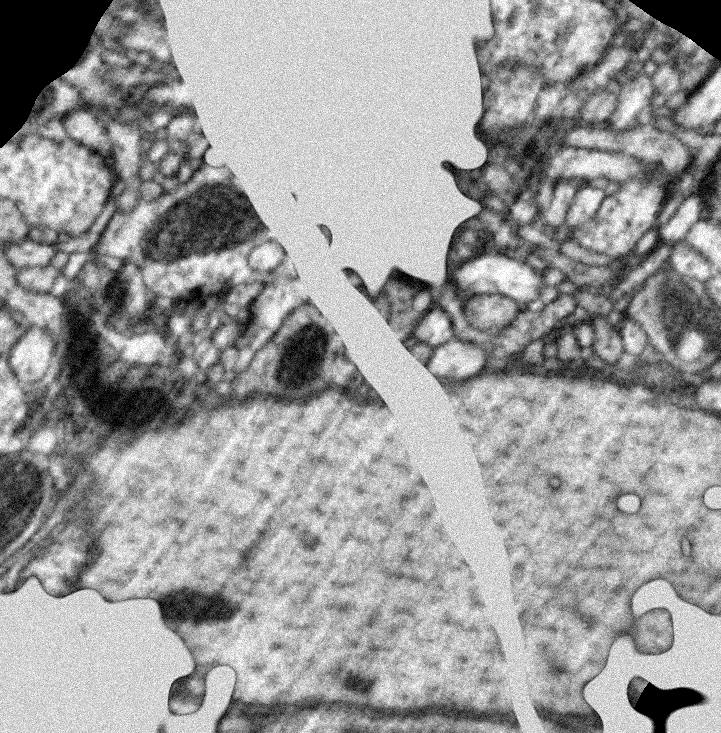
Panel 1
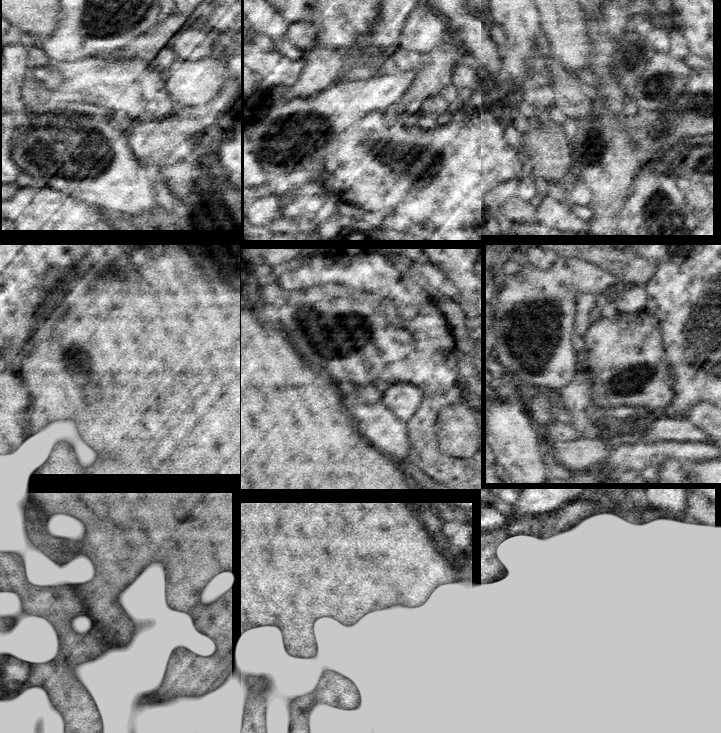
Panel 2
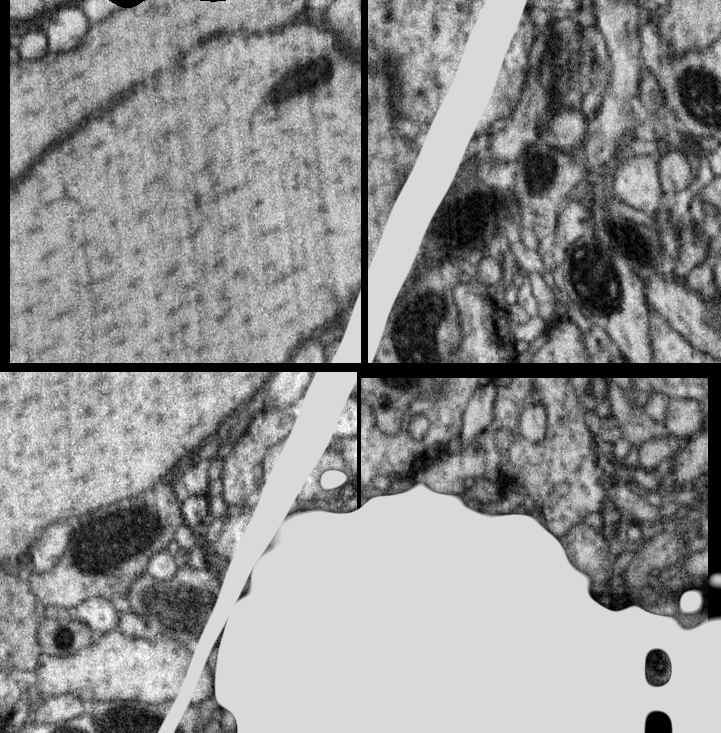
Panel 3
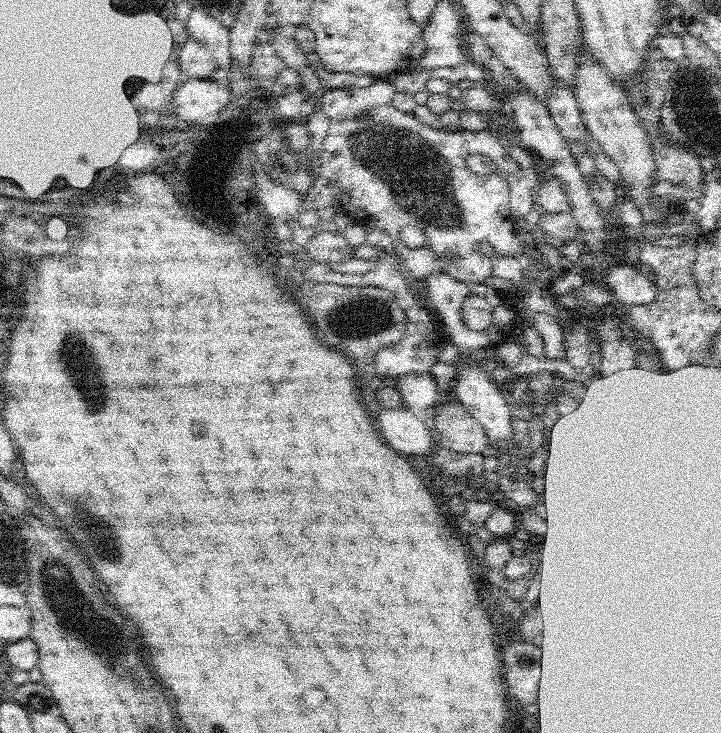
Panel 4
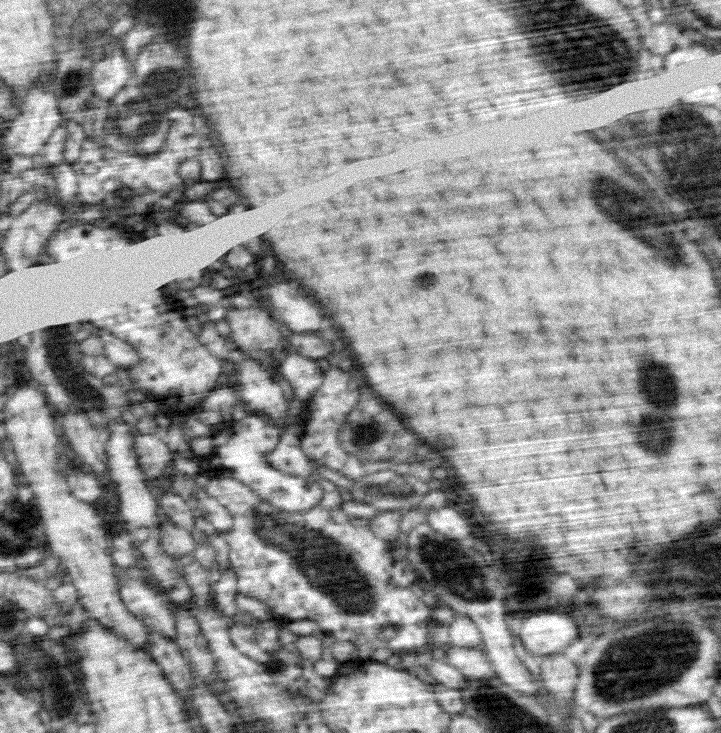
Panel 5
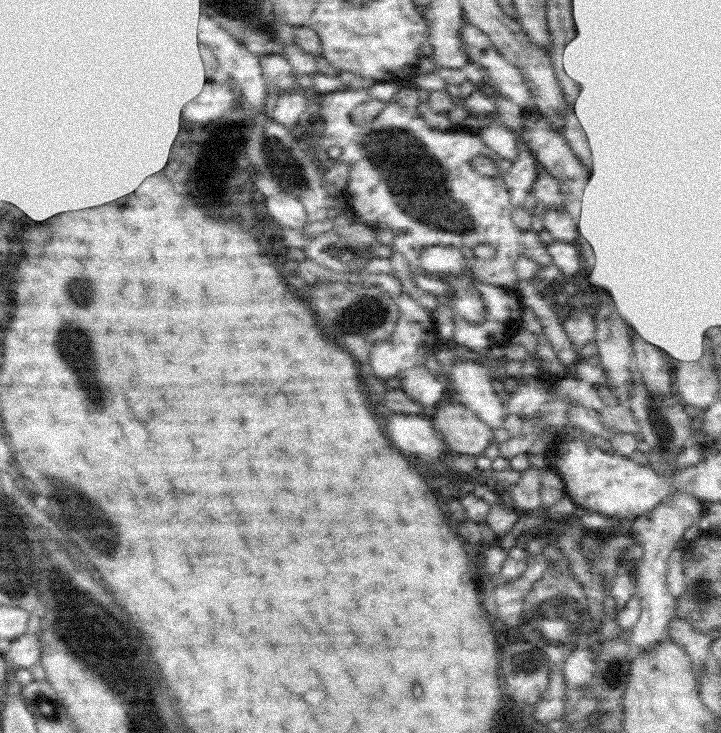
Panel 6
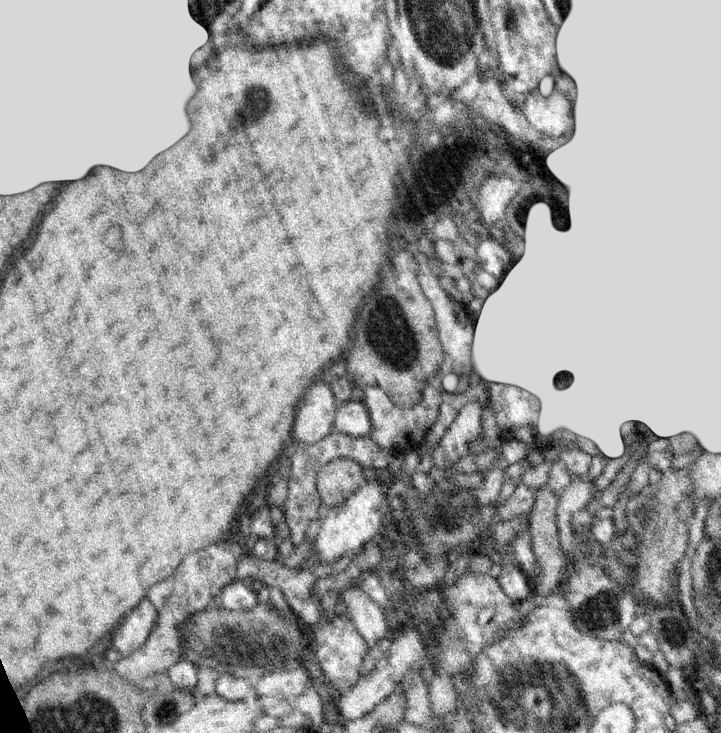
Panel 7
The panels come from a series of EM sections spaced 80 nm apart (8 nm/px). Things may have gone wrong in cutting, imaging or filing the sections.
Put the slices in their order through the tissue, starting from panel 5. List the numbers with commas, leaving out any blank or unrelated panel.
5, 6, 4, 1, 7, 2, 3

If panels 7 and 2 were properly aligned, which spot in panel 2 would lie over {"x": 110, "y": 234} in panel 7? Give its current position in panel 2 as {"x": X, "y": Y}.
{"x": 136, "y": 555}

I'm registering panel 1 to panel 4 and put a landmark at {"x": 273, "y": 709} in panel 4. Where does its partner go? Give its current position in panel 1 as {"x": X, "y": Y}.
{"x": 605, "y": 628}

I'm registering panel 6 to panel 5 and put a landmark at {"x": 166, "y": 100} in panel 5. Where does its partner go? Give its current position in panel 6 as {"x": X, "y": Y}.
{"x": 523, "y": 644}

